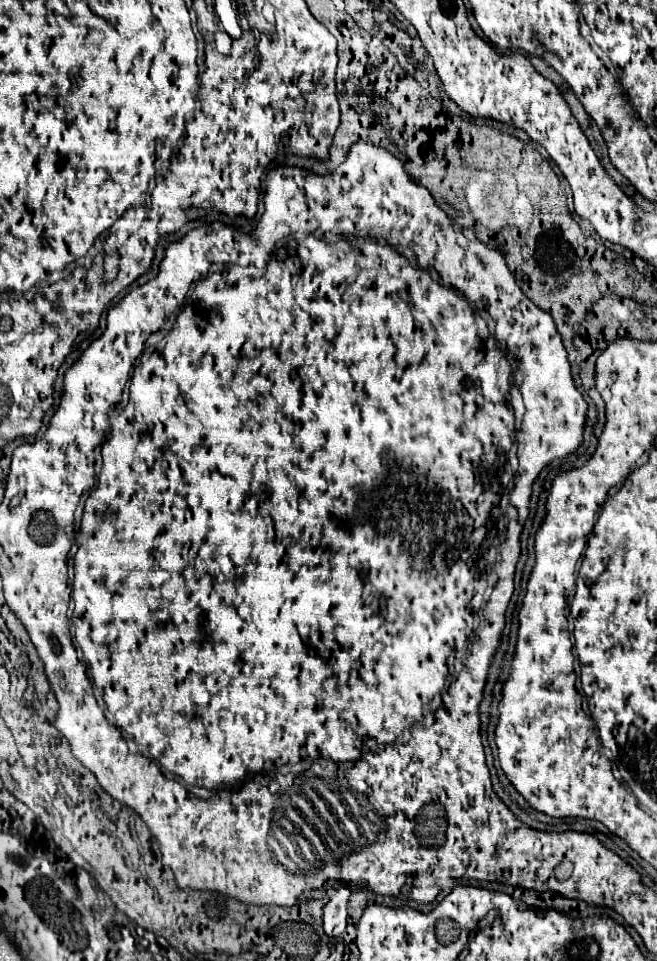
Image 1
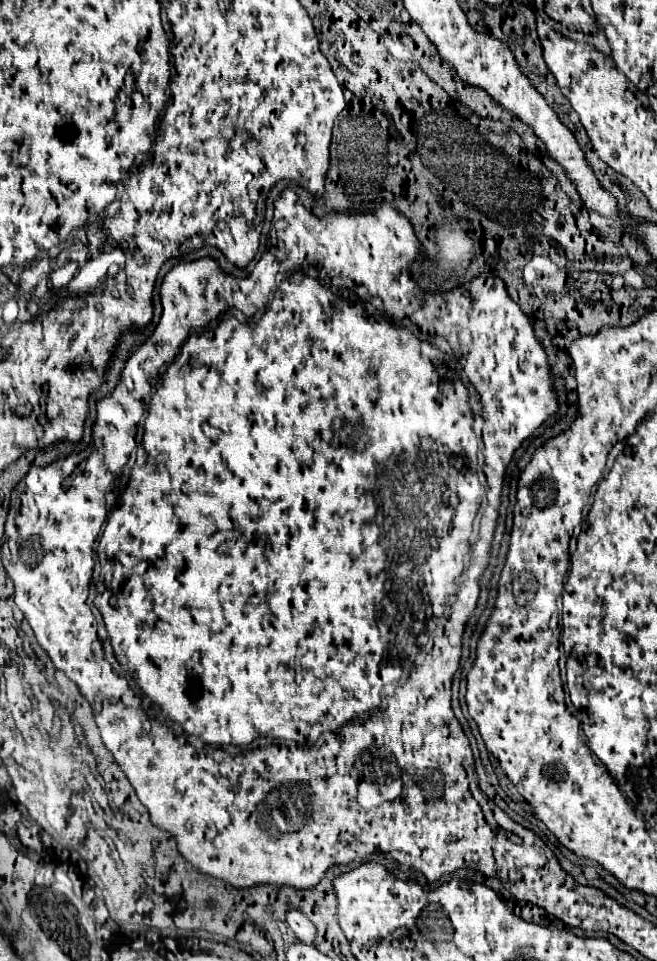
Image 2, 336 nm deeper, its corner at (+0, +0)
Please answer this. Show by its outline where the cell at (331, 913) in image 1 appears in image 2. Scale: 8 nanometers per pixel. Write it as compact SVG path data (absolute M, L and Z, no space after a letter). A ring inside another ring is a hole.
M288 910L286 914L286 922L292 928L292 932L296 934L298 940L304 942L316 942L316 926L298 910Z

